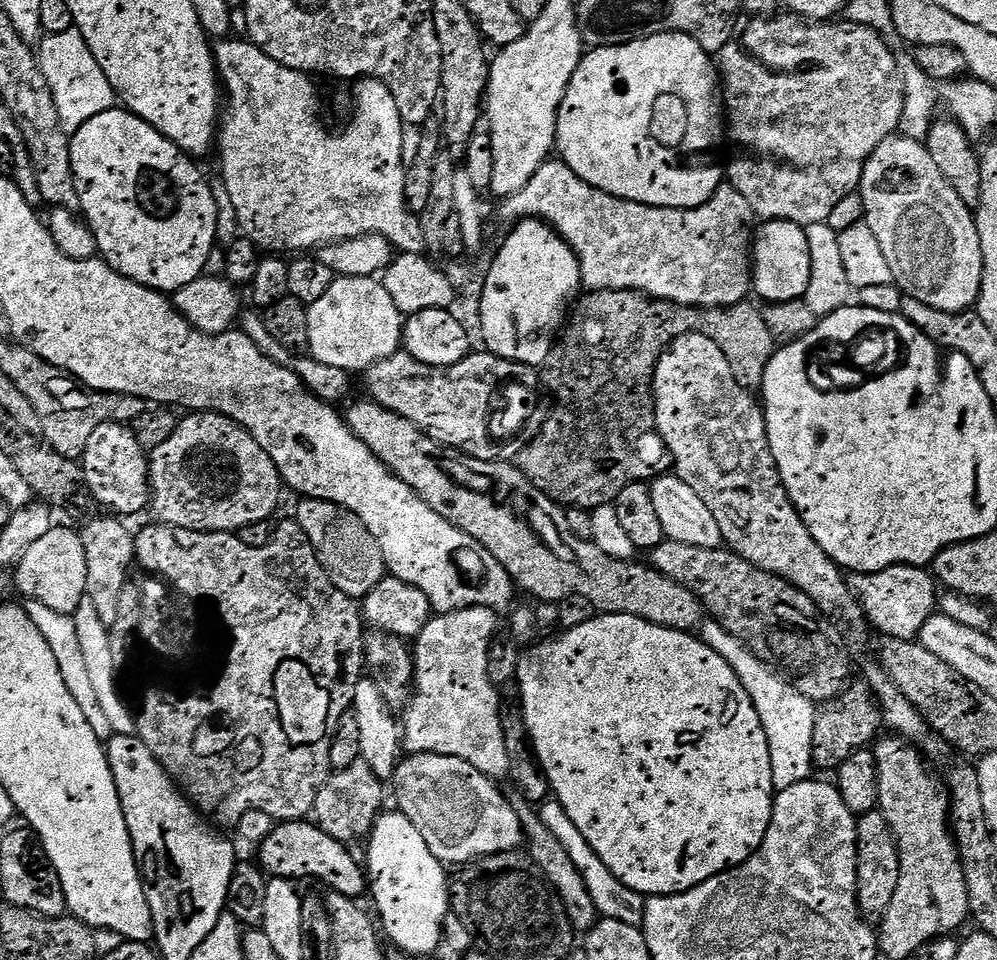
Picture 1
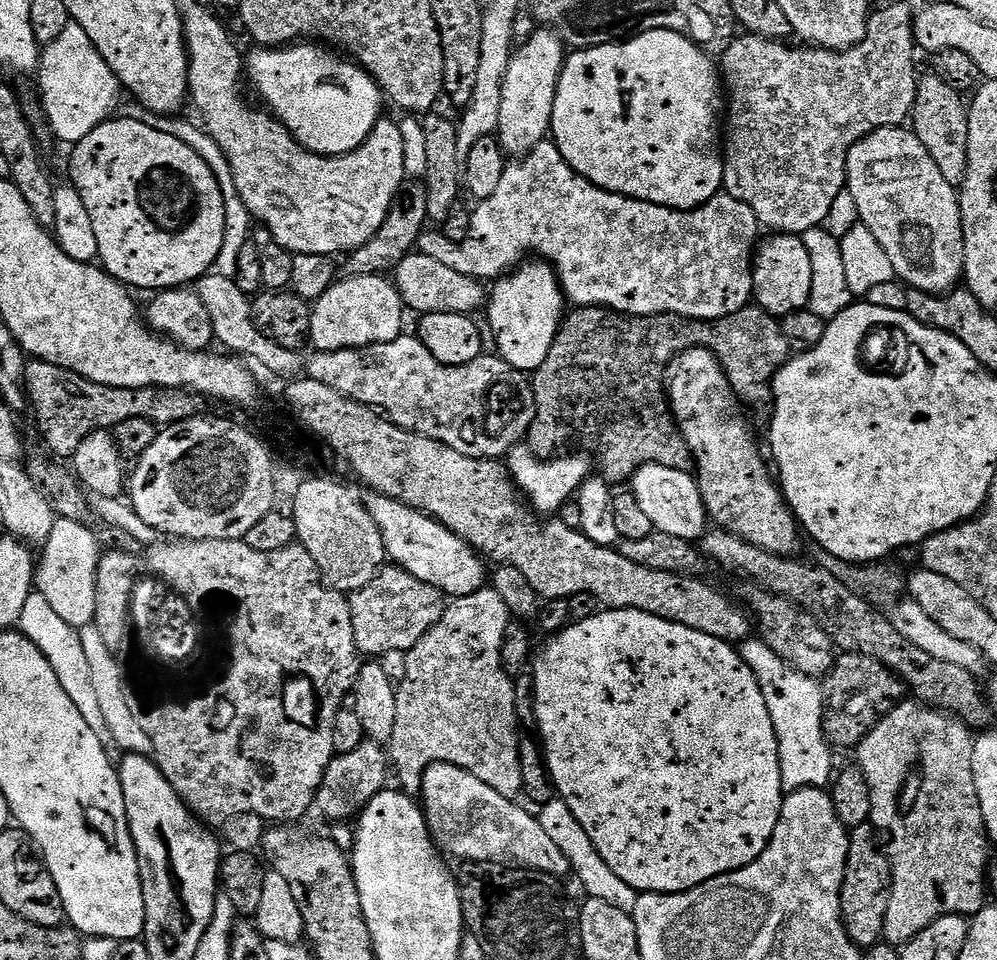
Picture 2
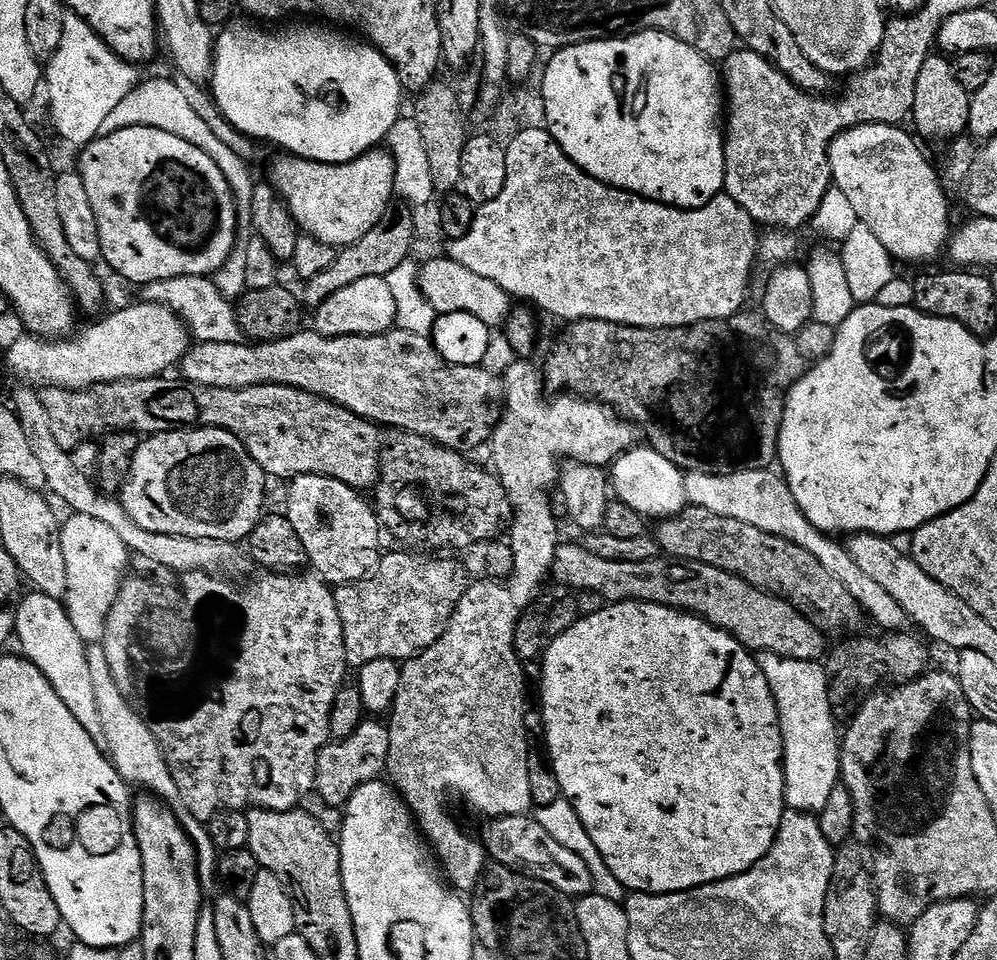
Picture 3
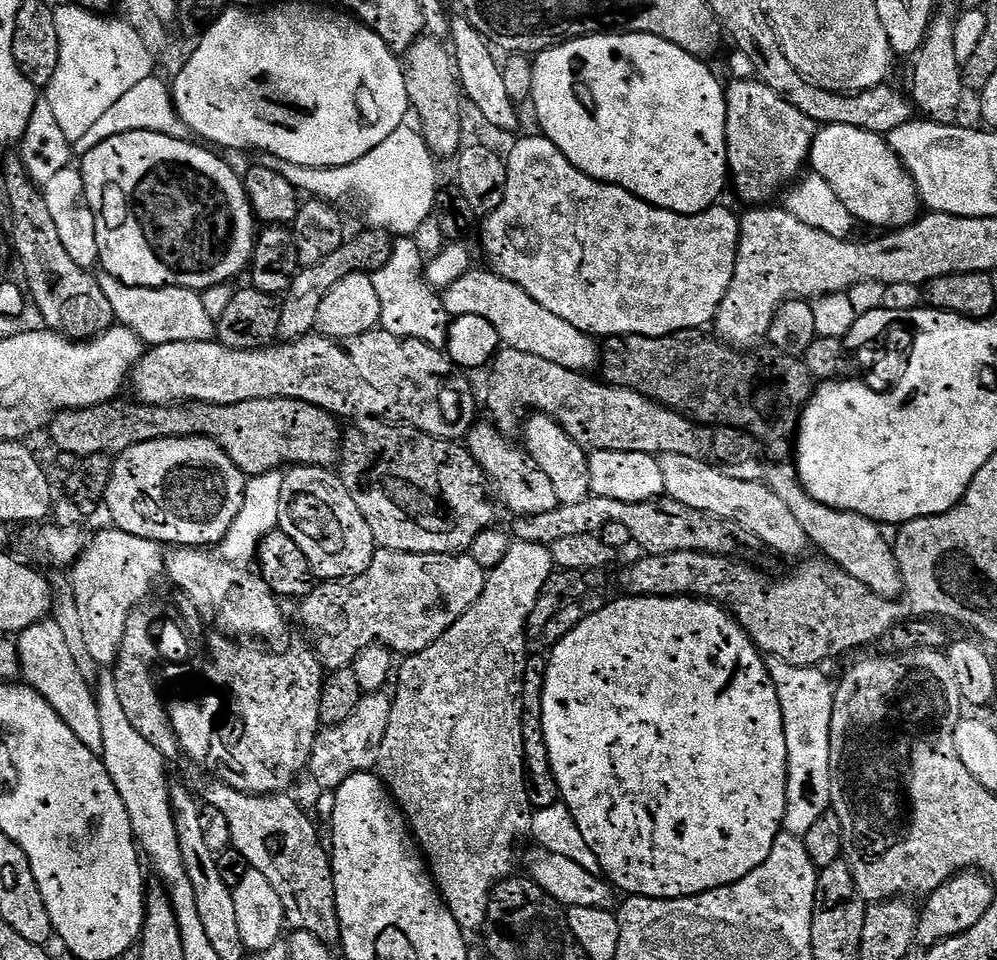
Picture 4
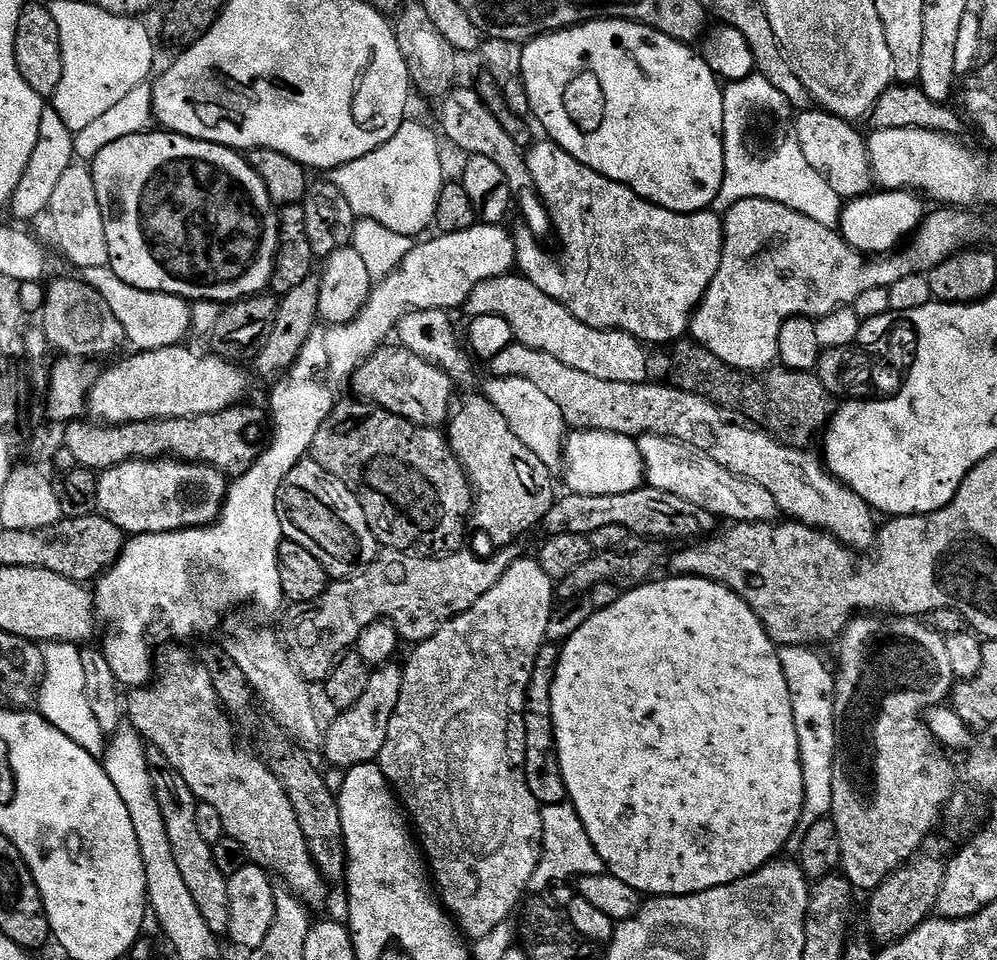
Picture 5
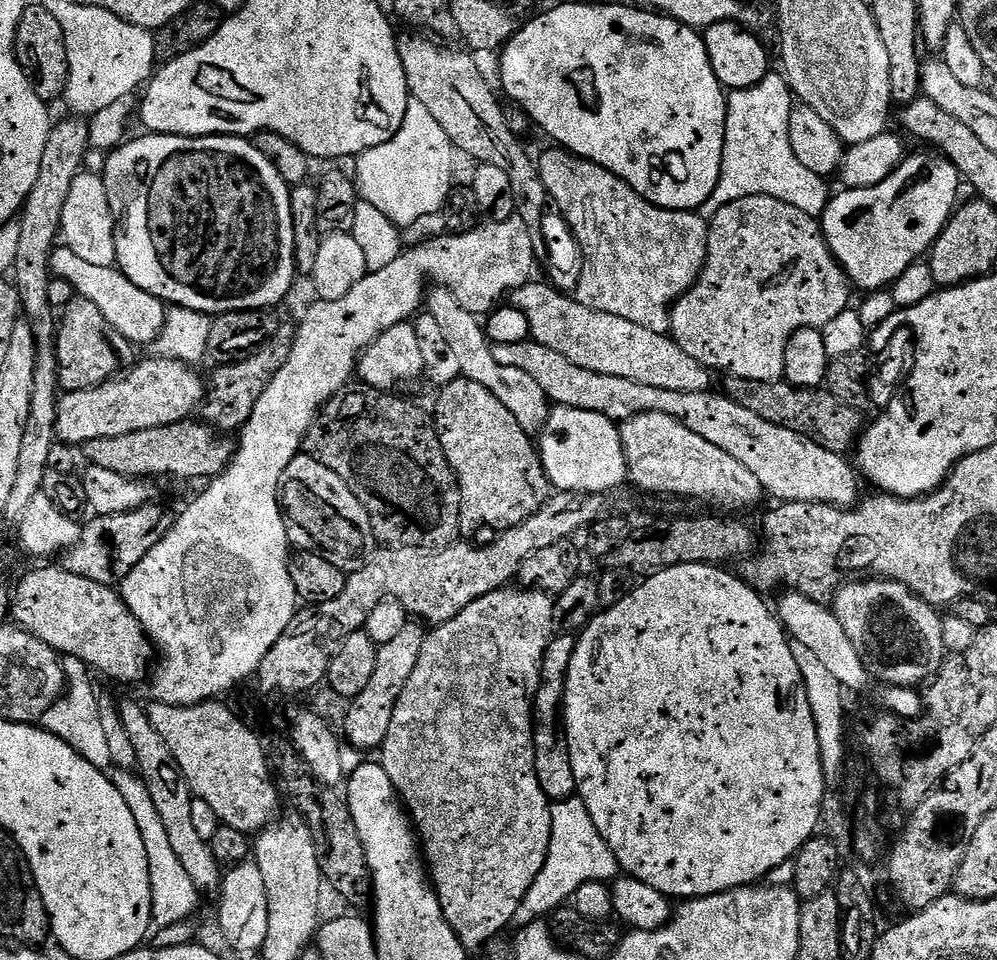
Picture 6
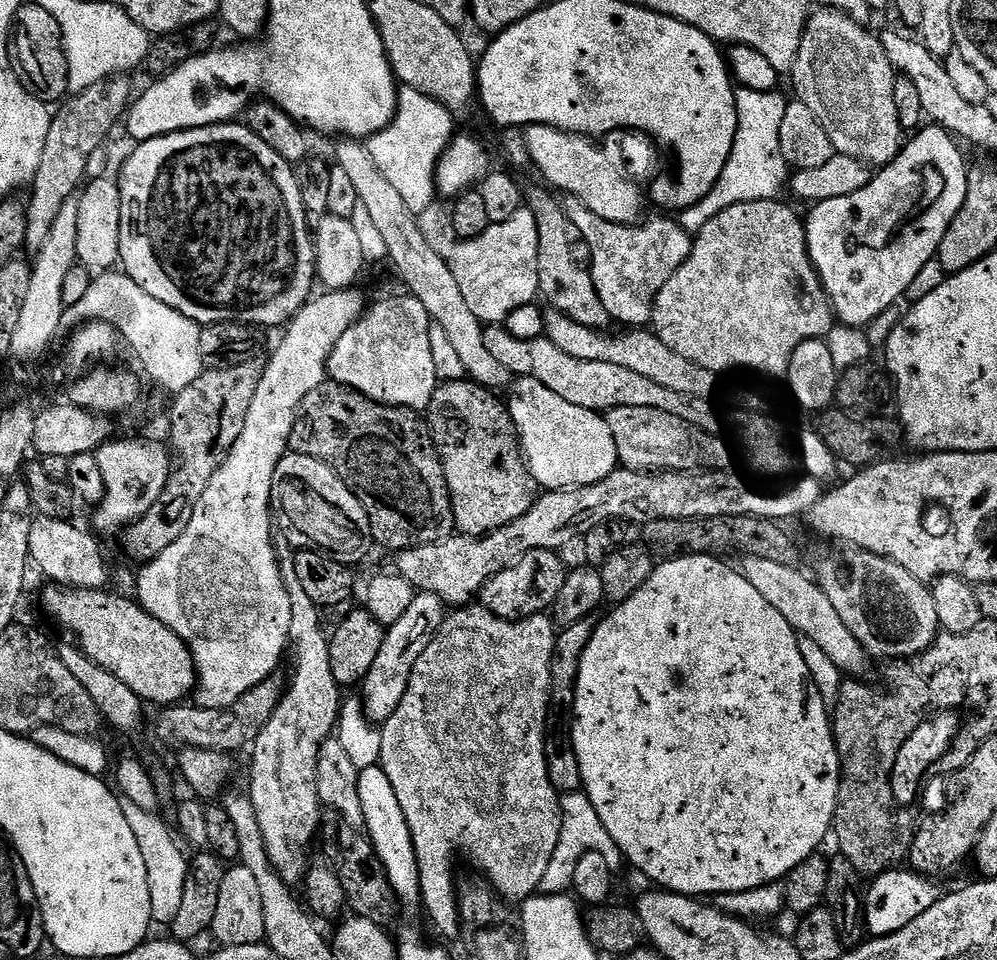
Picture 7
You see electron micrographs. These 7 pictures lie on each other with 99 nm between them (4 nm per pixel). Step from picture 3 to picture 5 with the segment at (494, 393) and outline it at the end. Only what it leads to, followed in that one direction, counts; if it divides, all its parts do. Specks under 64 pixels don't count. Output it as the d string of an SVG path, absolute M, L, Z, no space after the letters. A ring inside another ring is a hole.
M185 346L153 352L137 351L136 356L99 373L87 411L105 424L129 424L143 420L169 420L202 414L218 414L237 407L248 388L248 376L239 363L222 356L191 352ZM381 346L376 349L375 352L372 353L371 356L368 357L367 360L364 361L363 364L357 368L356 373L353 374L352 379L350 381L350 387L353 388L355 395L359 397L359 399L365 402L371 402L377 404L378 406L382 406L386 410L390 410L395 414L395 416L401 416L402 418L406 418L407 420L412 420L416 424L423 424L426 428L436 428L437 426L447 425L450 419L450 413L454 408L454 400L452 404L452 388L454 389L454 381L437 366L437 364L431 364L426 358L422 358L418 355L417 352L411 352L410 349L405 348L403 346L395 346L396 348L388 348L389 346Z

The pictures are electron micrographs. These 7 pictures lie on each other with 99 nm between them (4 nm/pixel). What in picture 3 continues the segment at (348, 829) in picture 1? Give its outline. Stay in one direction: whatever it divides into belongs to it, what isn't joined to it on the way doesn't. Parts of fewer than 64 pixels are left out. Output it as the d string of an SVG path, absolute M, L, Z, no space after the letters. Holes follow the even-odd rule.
M366 718L360 723L358 730L354 730L354 734L350 734L350 738L325 744L323 750L316 756L315 795L320 795L330 807L336 808L336 810L343 809L354 794L354 790L358 790L358 786L371 780L379 780L385 775L390 754L390 734L387 727L383 723L379 724L376 720L379 719Z

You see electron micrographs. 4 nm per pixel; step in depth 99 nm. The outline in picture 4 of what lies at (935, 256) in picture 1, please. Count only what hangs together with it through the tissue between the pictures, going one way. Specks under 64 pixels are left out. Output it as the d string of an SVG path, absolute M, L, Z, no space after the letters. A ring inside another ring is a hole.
M845 124L823 125L812 143L810 168L834 186L834 194L846 202L846 210L850 210L859 223L861 220L880 228L876 230L892 230L905 228L921 215L920 191L911 173L879 132Z

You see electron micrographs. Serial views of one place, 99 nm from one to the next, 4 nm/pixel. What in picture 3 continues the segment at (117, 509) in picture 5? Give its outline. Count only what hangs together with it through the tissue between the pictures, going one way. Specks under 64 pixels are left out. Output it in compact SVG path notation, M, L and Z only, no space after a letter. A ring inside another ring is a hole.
M182 428L175 432L157 432L141 439L130 466L130 474L118 493L130 518L154 534L178 535L192 539L214 539L235 545L247 541L254 526L265 515L262 466L250 458L246 446L221 428Z

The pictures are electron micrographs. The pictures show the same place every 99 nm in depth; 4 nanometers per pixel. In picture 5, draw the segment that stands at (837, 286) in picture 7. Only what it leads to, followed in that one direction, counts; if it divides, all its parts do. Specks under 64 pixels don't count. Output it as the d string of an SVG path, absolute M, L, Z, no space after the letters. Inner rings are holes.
M876 190L868 196L858 196L849 199L844 206L844 213L840 219L839 233L844 241L865 254L891 254L901 247L920 227L926 215L925 201L912 190Z

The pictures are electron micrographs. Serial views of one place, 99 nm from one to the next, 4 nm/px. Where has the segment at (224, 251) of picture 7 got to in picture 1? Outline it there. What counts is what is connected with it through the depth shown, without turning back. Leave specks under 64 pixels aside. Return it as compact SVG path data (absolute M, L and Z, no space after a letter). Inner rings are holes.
M117 106L106 110L102 114L94 114L86 126L70 136L70 158L72 159L72 173L74 174L74 186L80 203L79 211L89 228L92 229L96 239L96 250L102 259L118 274L138 282L142 286L152 288L156 292L175 294L182 286L190 286L198 277L205 275L204 267L210 258L210 254L217 247L216 227L218 226L218 206L215 205L214 196L211 193L209 177L200 173L200 168L195 159L180 149L174 142L170 142L154 126L150 126L142 118L138 118L133 112L123 106Z

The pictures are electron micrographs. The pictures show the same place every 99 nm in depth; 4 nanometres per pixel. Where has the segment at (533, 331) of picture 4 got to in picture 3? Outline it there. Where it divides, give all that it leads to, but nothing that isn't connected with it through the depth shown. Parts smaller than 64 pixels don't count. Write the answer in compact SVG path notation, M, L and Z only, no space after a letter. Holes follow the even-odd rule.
M440 254L437 260L428 260L418 268L418 283L420 292L434 306L434 310L441 316L446 314L474 314L474 318L482 318L486 326L493 330L503 329L513 311L513 297L502 290L502 286L494 286L487 278L473 274L466 270L466 266L458 266L458 262L449 260L447 255Z

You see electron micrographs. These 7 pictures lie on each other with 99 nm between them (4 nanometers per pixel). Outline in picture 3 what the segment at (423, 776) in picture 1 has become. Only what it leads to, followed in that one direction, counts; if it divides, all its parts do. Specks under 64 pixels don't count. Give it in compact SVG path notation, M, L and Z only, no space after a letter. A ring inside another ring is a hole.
M531 815L502 816L489 824L492 825L482 835L482 843L495 863L515 868L524 876L533 876L573 898L589 895L593 891L592 875L586 862L582 862L578 854L566 850L566 846L554 842L554 838L550 838L550 834L546 834L546 830L542 830Z

